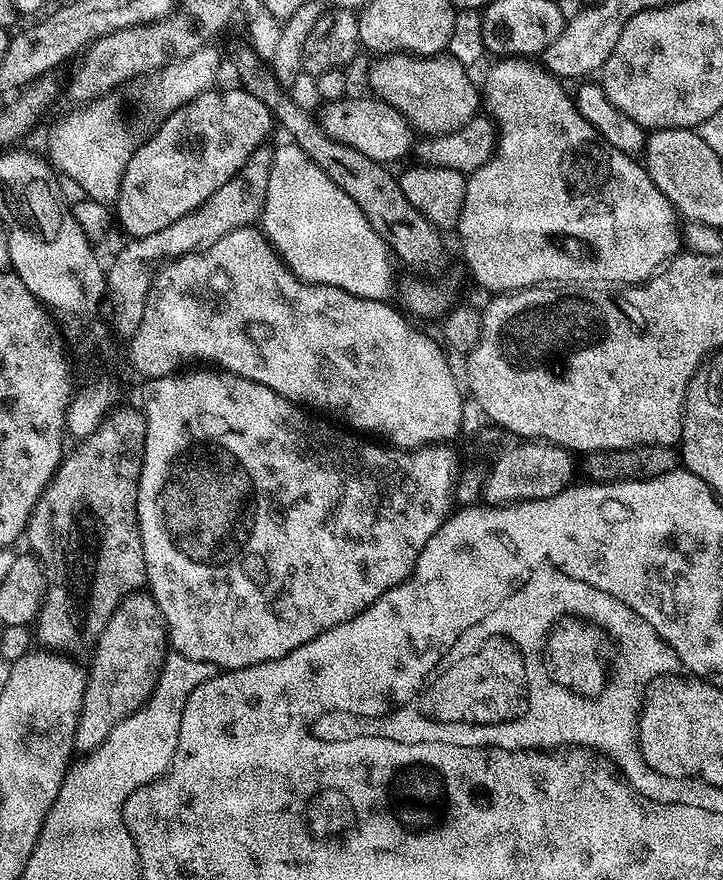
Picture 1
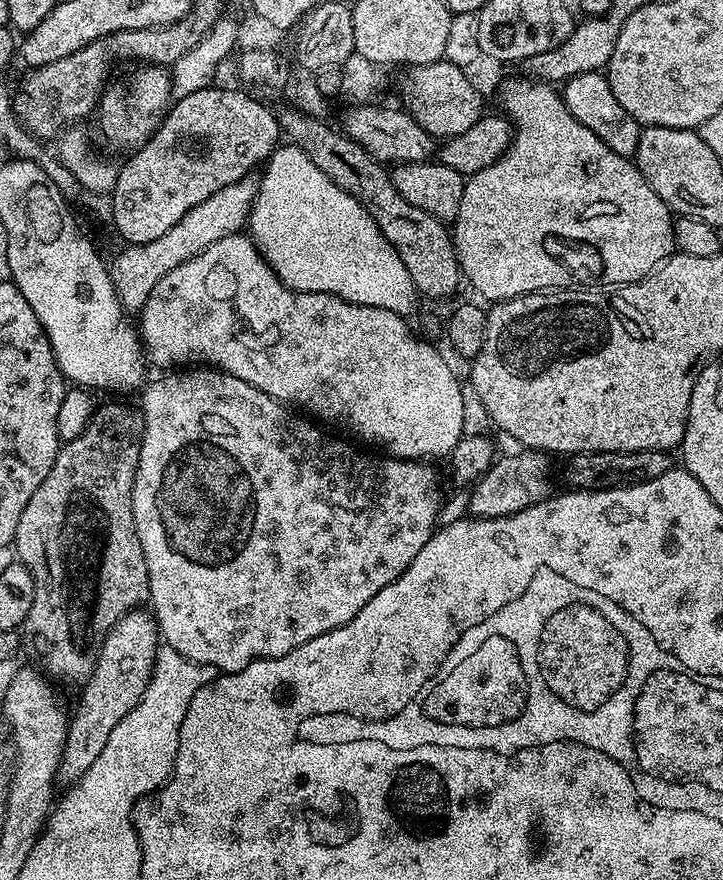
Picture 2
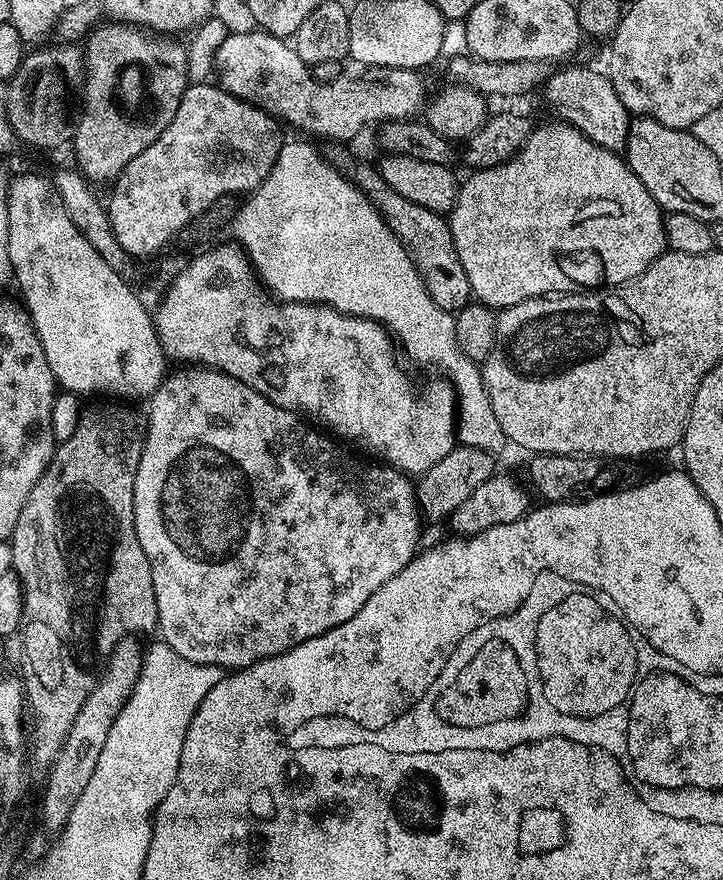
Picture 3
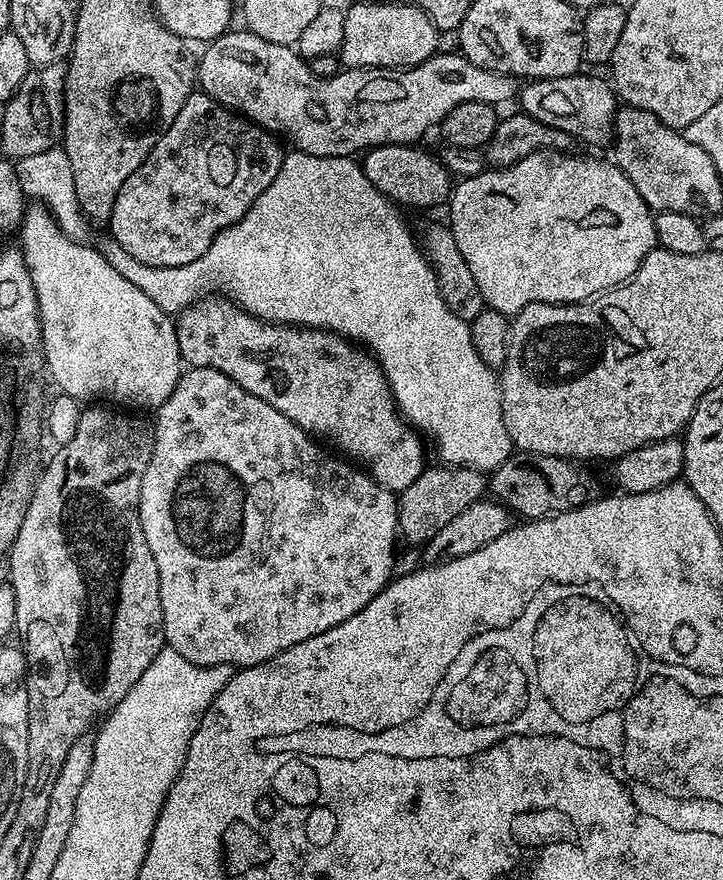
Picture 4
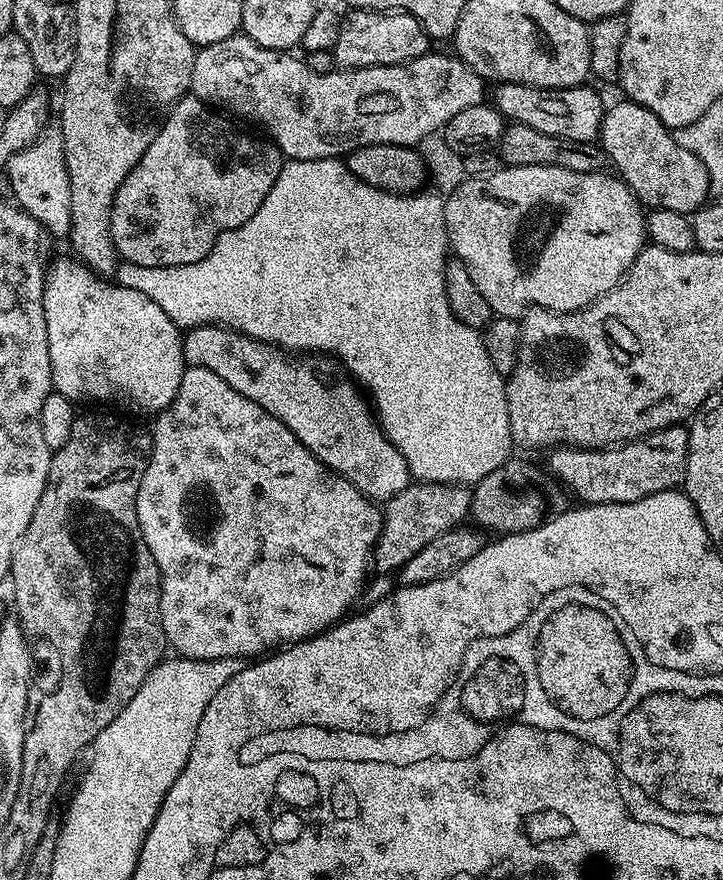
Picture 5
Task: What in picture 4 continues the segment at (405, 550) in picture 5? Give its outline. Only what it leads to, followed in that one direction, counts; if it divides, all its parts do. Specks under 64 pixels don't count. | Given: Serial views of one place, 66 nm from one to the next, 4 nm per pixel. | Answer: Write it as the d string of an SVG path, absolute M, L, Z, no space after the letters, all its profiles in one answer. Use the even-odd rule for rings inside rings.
M436 464L425 467L422 474L418 476L404 490L399 493L397 504L399 506L399 535L401 539L404 539L410 544L417 544L422 546L428 542L438 530L442 530L442 527L446 526L447 522L450 522L455 515L460 514L462 510L466 510L466 507L472 505L474 501L483 499L485 492L488 488L488 480L485 473L475 468L457 468L451 465Z

